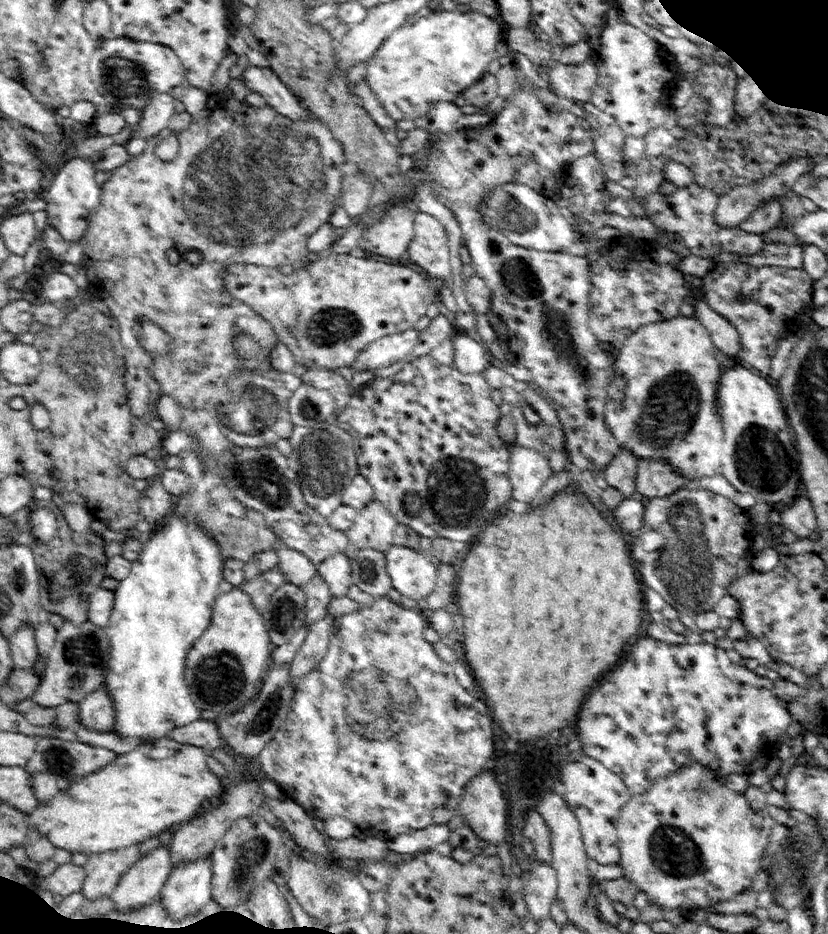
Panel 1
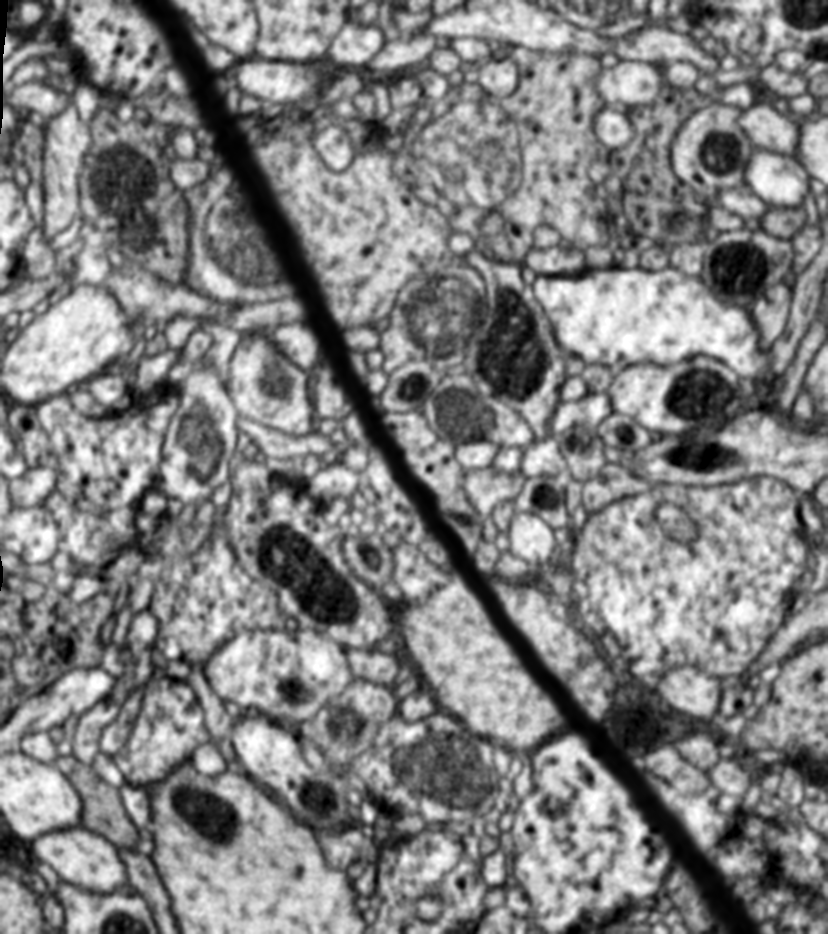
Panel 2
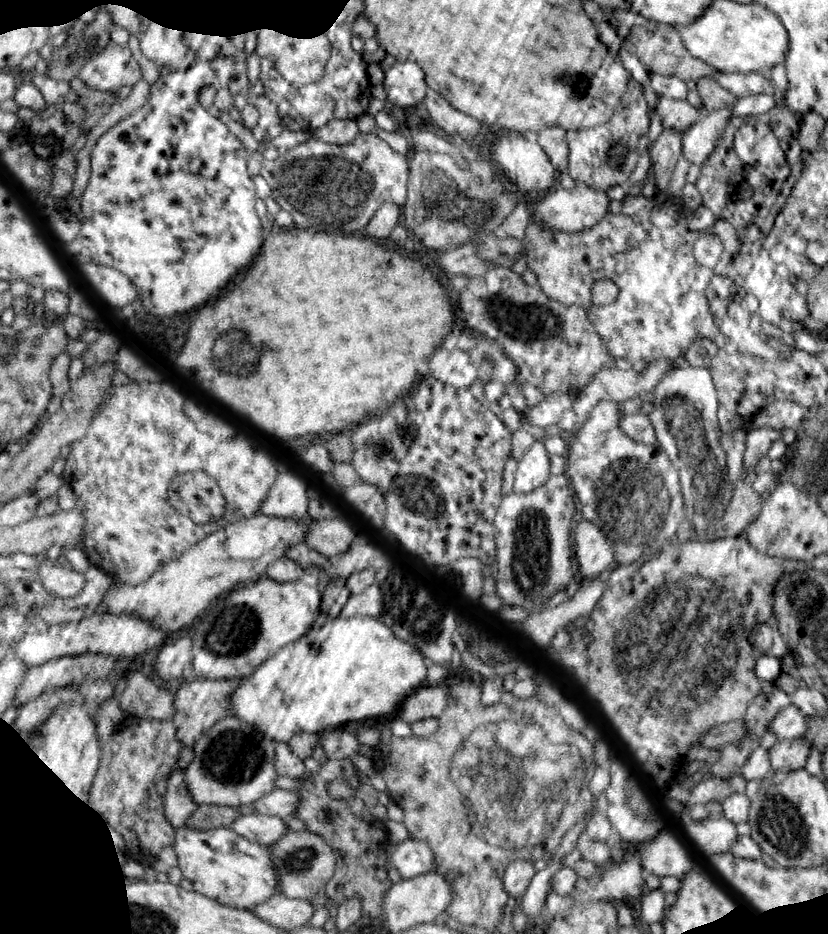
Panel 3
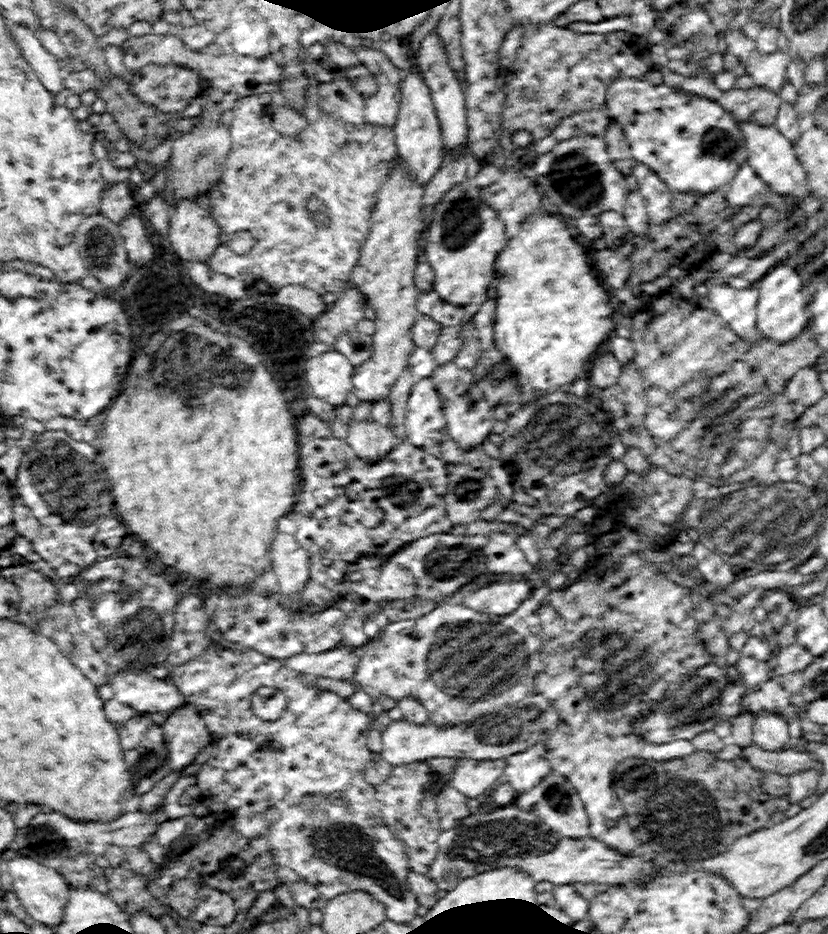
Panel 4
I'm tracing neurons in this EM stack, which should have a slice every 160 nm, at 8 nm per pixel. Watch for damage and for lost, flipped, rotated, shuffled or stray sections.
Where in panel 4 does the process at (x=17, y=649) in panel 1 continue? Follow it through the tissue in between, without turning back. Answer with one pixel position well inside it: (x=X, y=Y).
(x=653, y=191)

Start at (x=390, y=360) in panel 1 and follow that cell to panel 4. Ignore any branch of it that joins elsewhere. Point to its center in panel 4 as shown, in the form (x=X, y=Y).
(x=396, y=583)

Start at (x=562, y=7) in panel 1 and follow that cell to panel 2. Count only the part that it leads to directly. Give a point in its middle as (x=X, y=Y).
(x=11, y=464)

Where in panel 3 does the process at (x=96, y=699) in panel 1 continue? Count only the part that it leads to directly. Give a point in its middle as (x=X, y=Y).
(x=198, y=705)

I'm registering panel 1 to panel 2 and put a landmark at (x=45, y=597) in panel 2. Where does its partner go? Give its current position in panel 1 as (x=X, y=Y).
(x=684, y=131)

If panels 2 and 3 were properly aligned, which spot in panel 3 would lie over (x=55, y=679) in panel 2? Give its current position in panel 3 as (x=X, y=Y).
(x=726, y=149)

